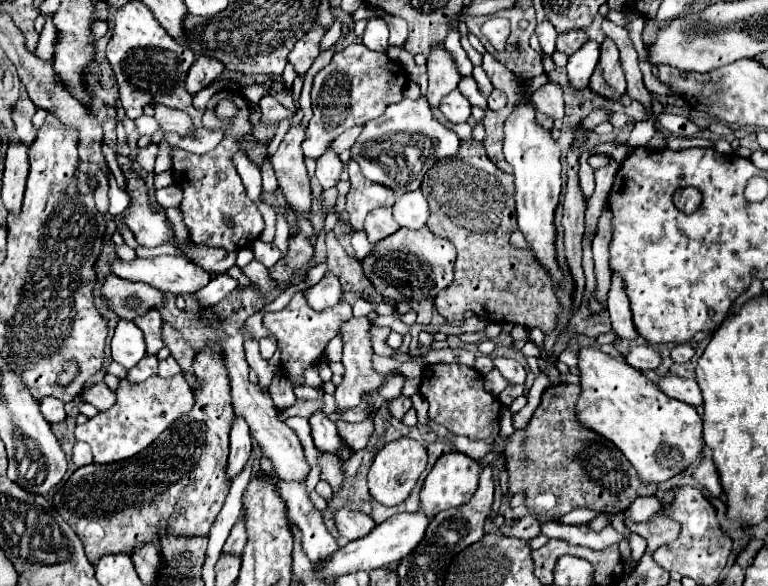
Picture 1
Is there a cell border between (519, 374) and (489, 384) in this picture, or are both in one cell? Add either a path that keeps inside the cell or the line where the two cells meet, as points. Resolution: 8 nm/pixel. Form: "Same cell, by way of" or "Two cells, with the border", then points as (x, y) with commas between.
Two cells, with the border (495, 367), (500, 371), (500, 374), (502, 374), (502, 376), (504, 376), (504, 378), (506, 378), (508, 382), (510, 382), (510, 384)

